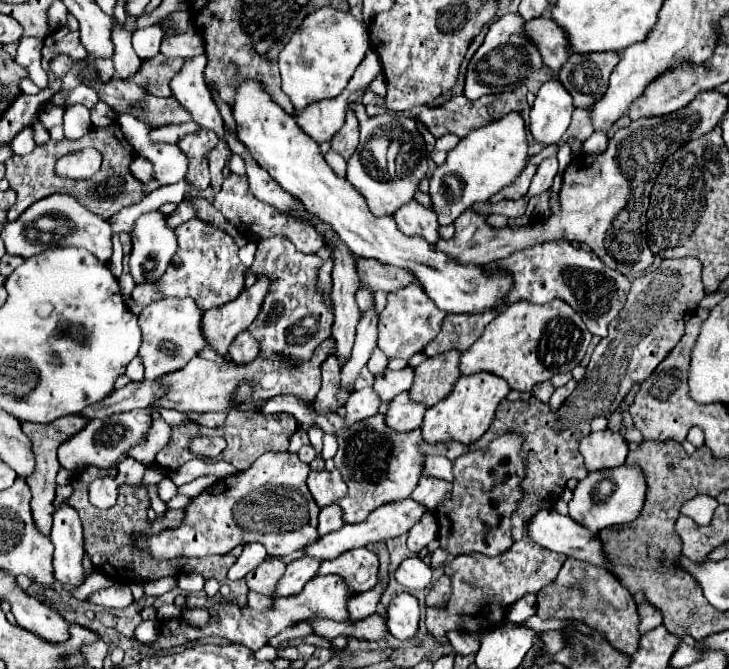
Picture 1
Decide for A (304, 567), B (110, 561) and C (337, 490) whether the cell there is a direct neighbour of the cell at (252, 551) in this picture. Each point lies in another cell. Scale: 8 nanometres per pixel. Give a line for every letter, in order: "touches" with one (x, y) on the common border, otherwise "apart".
A: apart
B: touches (235, 563)
C: apart

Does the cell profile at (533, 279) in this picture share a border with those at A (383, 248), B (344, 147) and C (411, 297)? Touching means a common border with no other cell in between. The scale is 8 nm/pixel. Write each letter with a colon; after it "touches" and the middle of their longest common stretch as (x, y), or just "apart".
A: touches (510, 275)
B: apart
C: apart

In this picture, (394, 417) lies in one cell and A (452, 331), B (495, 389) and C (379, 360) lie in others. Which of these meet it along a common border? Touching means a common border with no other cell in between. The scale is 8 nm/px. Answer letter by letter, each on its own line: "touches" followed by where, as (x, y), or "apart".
A: apart
B: touches (422, 418)
C: apart

